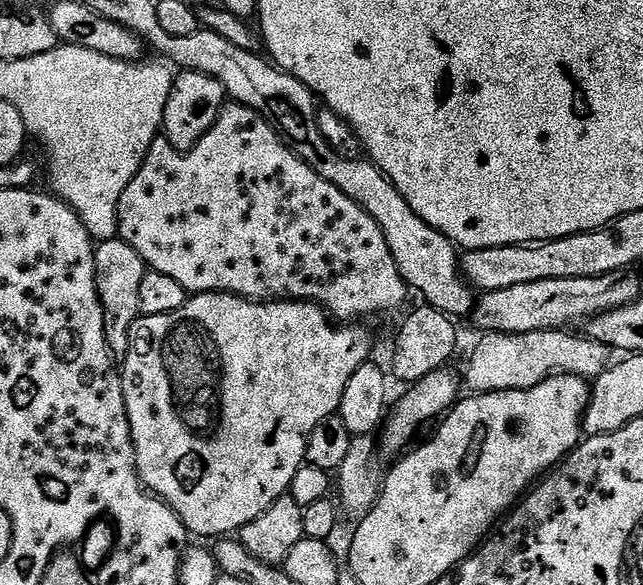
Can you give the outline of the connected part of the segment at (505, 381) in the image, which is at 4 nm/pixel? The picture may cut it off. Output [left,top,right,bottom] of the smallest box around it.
[462,328,610,393]

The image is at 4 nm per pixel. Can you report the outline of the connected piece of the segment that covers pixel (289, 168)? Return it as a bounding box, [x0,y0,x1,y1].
[118,102,410,322]

